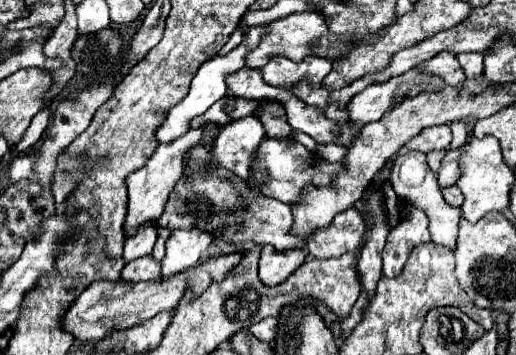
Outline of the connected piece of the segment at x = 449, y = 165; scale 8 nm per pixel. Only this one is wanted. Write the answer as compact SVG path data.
M449 151L443 161L441 161L441 167L437 171L437 183L441 189L447 189L451 185L455 185L455 181L459 179L459 167L457 167L457 157L459 157L459 151Z

